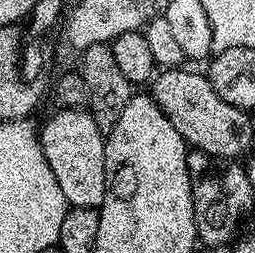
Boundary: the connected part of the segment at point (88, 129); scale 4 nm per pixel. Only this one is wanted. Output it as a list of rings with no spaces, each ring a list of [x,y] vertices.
[[[55,109],[53,113],[54,115],[40,126],[40,141],[44,156],[48,160],[48,168],[52,168],[56,184],[60,184],[60,192],[64,192],[70,206],[101,207],[106,195],[104,132],[96,128],[96,120],[92,120],[89,109]]]

